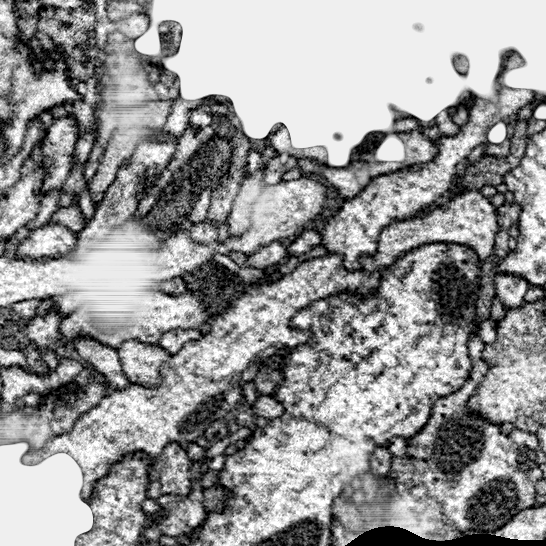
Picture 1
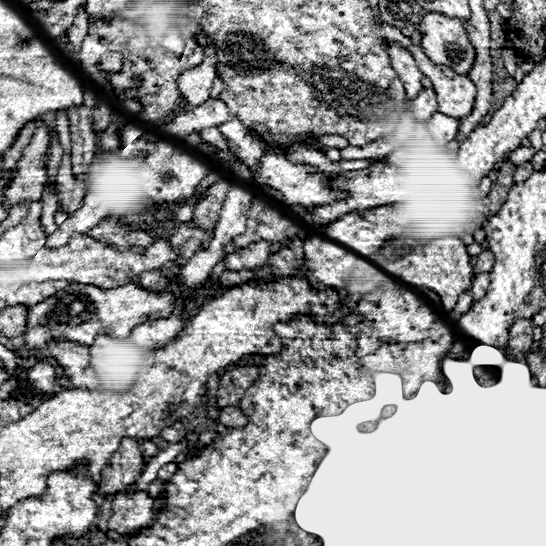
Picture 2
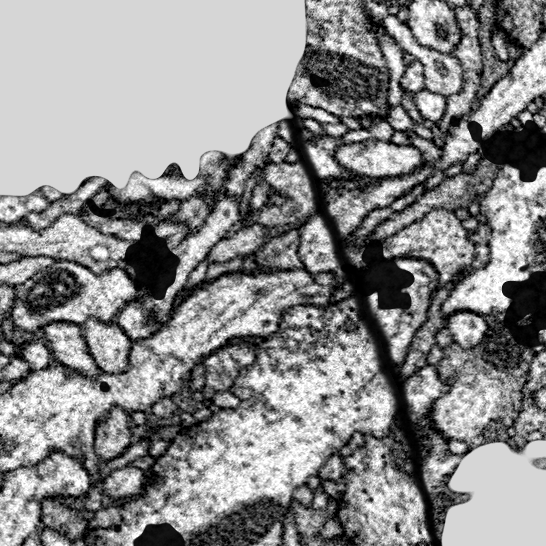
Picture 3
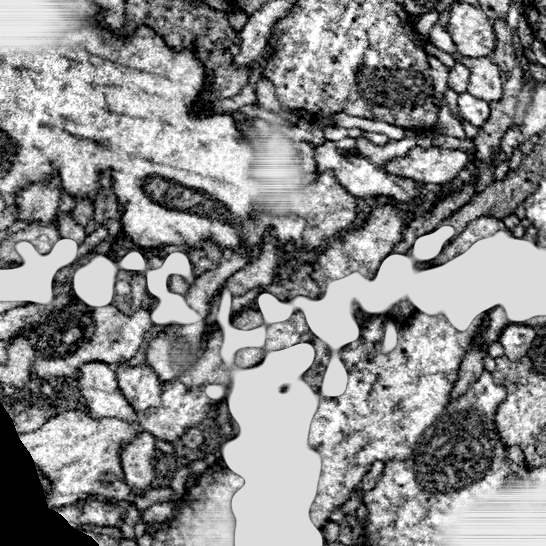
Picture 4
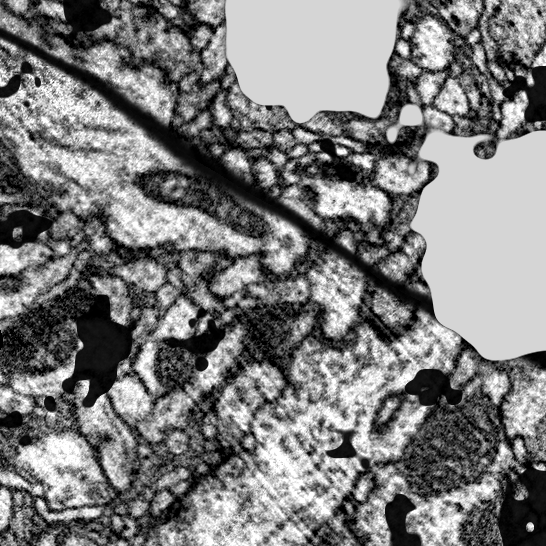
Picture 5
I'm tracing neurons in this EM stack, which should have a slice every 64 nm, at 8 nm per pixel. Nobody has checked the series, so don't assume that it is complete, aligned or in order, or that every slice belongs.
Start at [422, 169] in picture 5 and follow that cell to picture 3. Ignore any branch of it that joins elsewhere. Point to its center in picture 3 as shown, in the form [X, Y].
[376, 159]

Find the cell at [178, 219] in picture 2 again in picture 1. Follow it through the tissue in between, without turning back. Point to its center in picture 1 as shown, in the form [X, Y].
[202, 206]

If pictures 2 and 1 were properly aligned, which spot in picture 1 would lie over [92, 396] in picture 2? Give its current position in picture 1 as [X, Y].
[128, 401]

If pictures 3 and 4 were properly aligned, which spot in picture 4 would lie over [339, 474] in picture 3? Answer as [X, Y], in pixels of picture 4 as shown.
[362, 503]

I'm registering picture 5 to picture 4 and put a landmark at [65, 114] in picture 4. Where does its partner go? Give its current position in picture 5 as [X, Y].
[56, 120]

